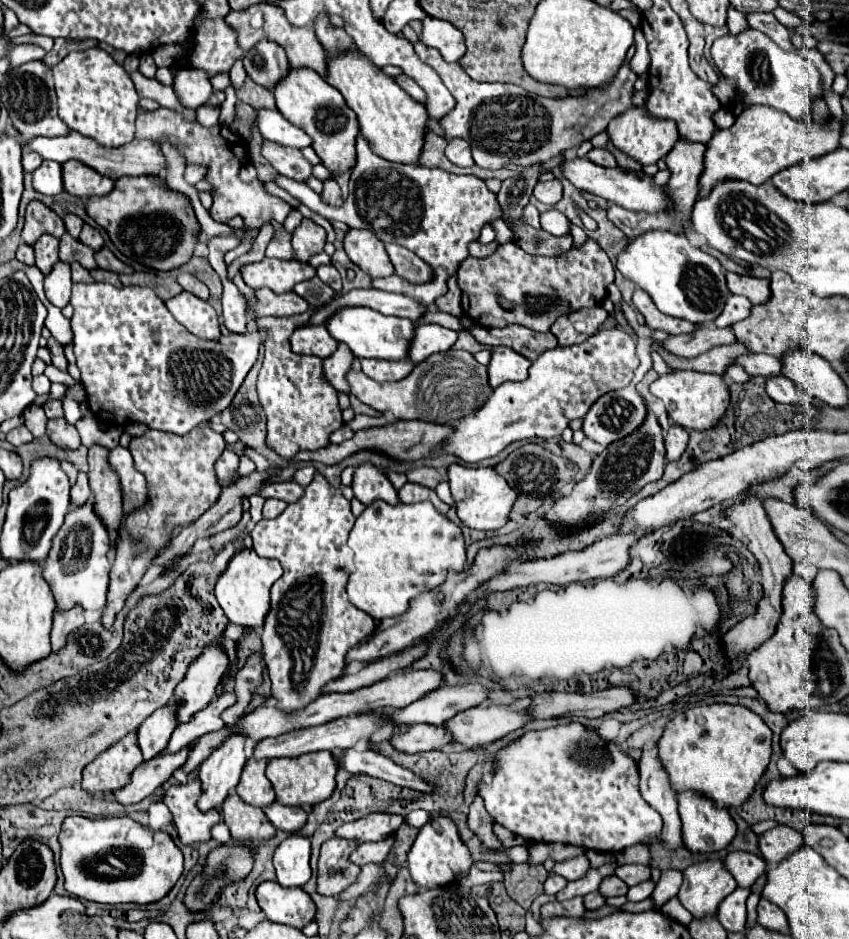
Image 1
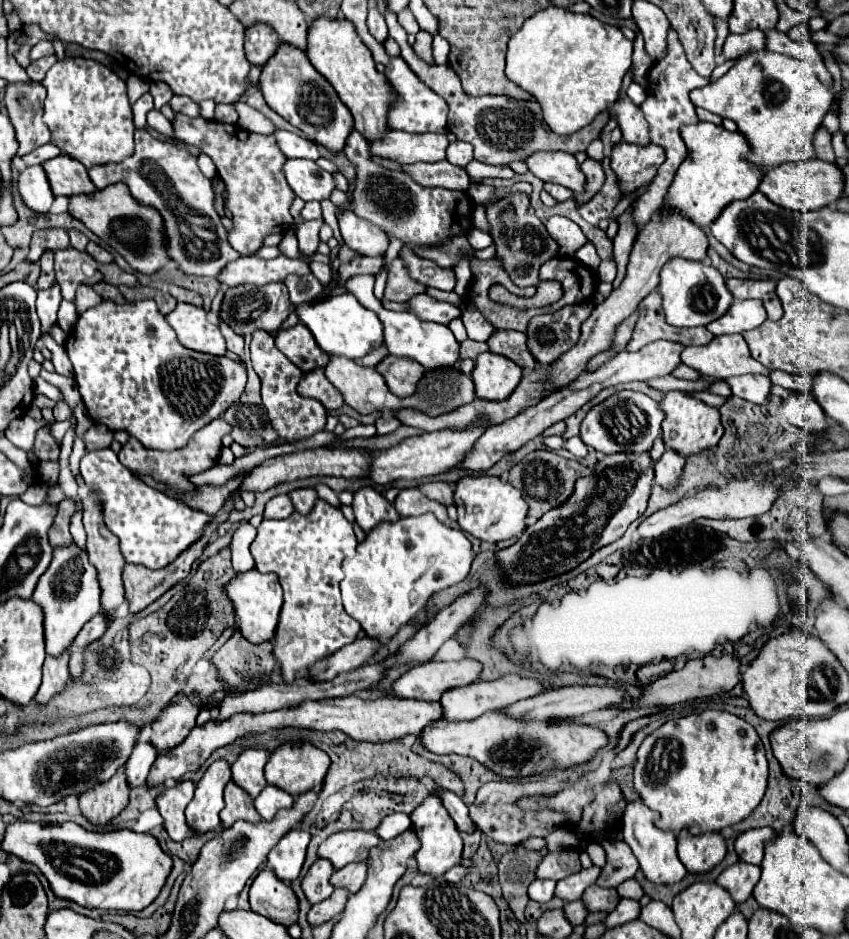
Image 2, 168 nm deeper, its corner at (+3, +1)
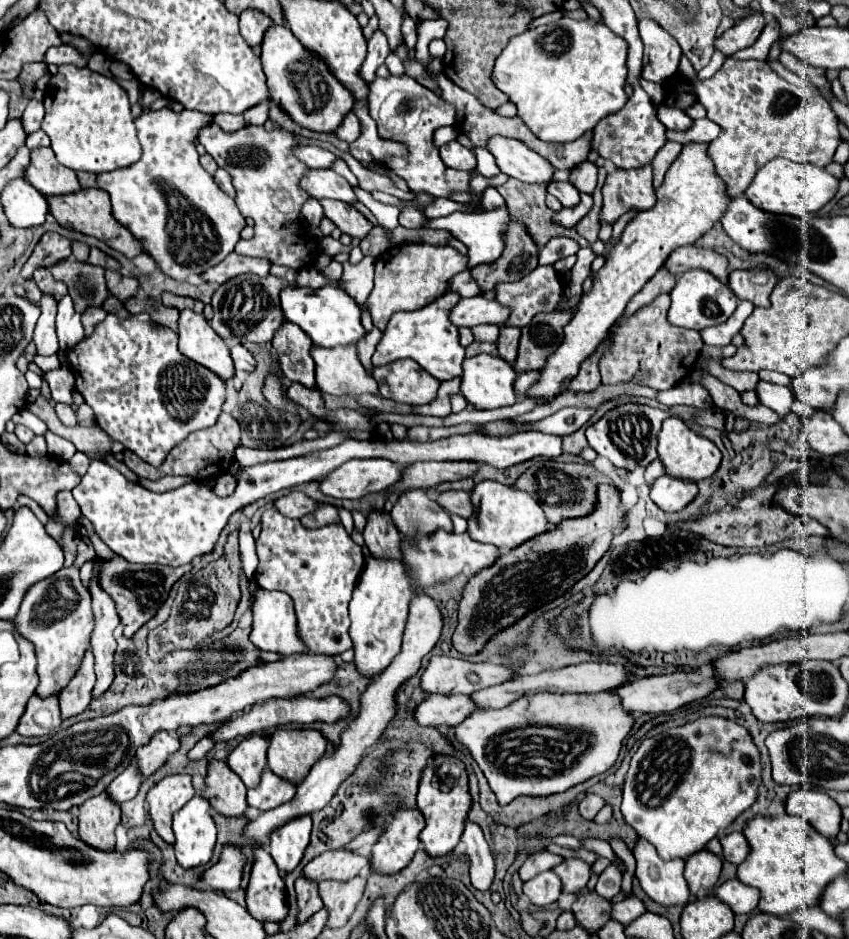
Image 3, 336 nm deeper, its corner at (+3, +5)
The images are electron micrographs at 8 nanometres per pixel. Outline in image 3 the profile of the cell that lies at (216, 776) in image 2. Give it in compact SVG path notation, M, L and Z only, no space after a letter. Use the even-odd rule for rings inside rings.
M195 796L173 816L175 858L183 868L205 866L213 858L217 830L209 808L205 798Z

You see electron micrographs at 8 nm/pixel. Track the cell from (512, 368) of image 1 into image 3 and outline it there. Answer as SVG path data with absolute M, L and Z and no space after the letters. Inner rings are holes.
M479 354L463 362L461 394L475 410L493 410L515 404L513 382L517 372L499 356Z

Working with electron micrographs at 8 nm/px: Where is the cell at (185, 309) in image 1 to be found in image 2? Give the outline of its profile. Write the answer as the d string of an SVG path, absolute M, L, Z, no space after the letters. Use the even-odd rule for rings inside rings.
M179 302L173 312L167 314L167 322L177 332L177 338L183 346L207 354L225 354L225 340L215 324L211 324L207 312L199 306Z

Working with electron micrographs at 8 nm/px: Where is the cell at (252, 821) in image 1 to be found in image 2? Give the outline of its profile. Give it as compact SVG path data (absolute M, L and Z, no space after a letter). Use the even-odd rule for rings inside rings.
M229 782L229 786L225 788L225 808L221 810L219 816L225 828L229 828L231 822L237 822L237 820L247 820L247 822L261 820L261 816L253 806L253 798L245 790L235 786L235 782Z

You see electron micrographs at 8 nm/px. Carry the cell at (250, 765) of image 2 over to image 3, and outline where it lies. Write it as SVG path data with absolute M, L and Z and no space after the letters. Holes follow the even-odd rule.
M251 734L239 742L239 746L227 756L227 766L243 780L247 788L259 782L259 776L267 764L267 740L259 734Z

